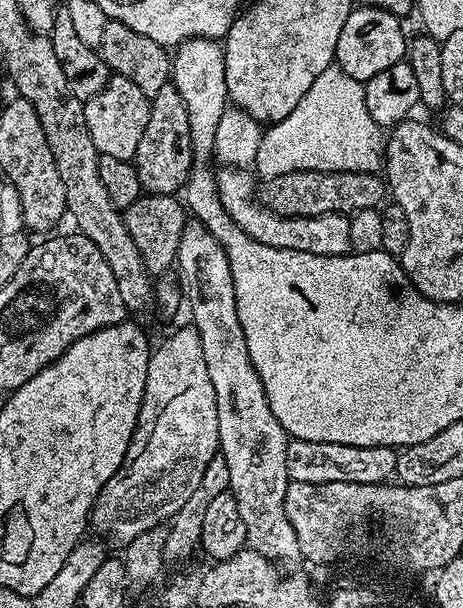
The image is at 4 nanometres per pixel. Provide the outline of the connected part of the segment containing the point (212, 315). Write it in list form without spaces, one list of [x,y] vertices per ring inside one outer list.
[[[192,218],[182,230],[175,267],[180,268],[178,284],[192,315],[191,327],[195,328],[198,338],[202,338],[202,355],[214,385],[214,402],[218,402],[219,455],[226,458],[230,470],[228,491],[244,524],[247,547],[273,562],[297,559],[300,556],[298,534],[294,534],[294,526],[290,526],[284,509],[290,483],[286,470],[290,437],[278,418],[274,418],[262,378],[258,378],[258,370],[254,370],[254,362],[250,362],[246,334],[242,334],[242,322],[238,322],[232,263],[218,238]]]

